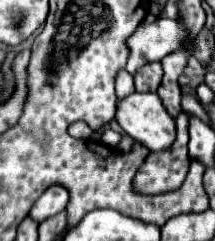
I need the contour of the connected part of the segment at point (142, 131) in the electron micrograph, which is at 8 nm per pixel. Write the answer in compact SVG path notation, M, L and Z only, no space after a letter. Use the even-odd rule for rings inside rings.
M133 92L117 102L117 124L135 142L141 142L151 152L165 150L175 140L175 120L163 108L155 92Z

